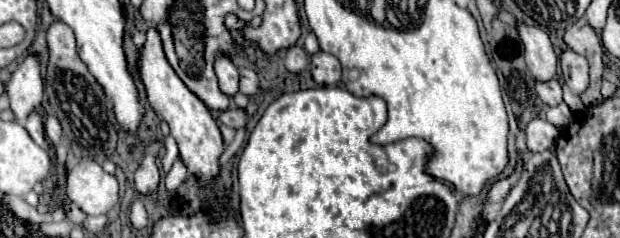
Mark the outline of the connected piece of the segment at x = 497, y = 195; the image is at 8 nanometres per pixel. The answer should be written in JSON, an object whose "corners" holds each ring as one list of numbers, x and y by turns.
{"corners":[[514,173,514,175,508,177,508,179,500,179,500,181,496,181,496,183,492,185,492,189,488,191,488,199,490,199,490,201,502,201,502,199,508,195,510,185,512,185,518,177,520,177,520,175]]}

